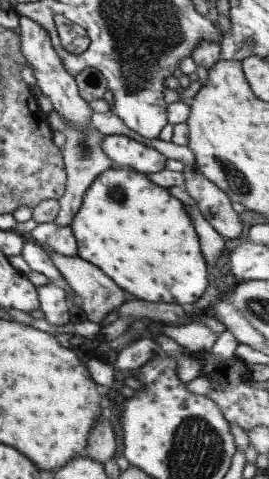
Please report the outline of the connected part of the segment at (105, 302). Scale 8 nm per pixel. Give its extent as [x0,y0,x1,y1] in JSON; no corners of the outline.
[45,246,127,323]

